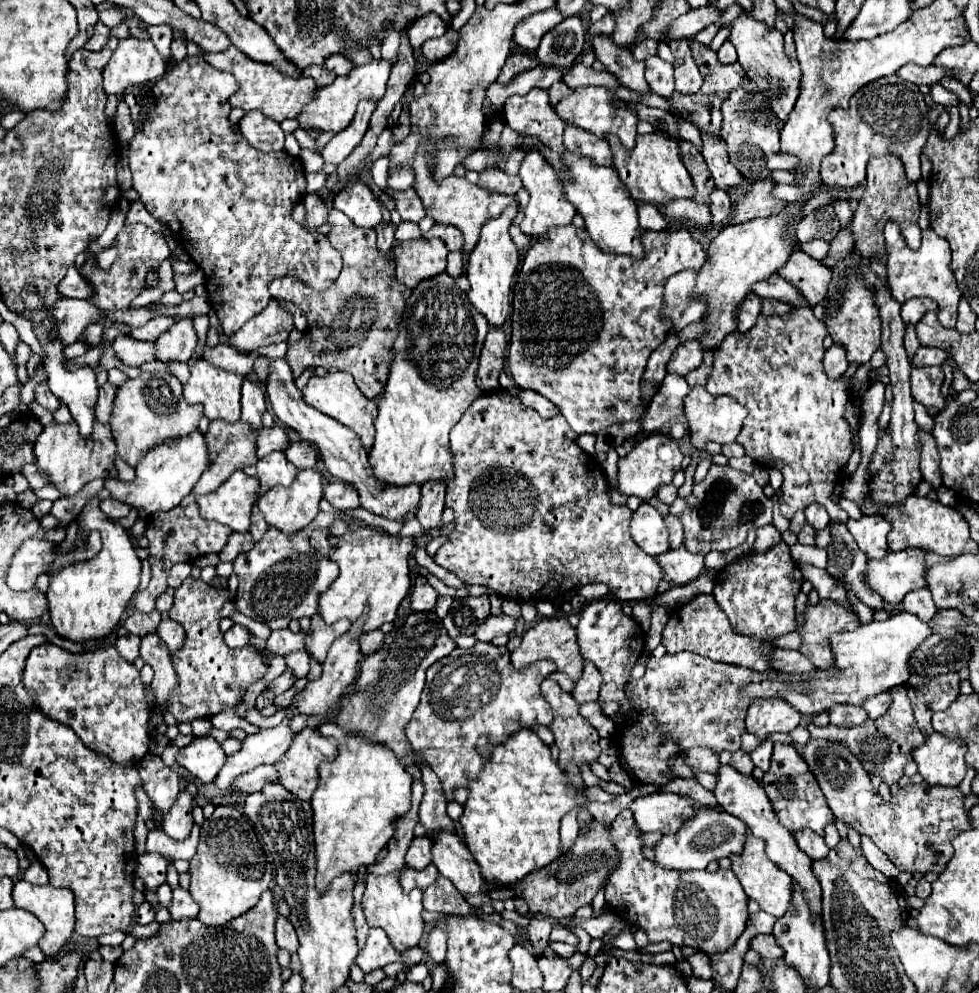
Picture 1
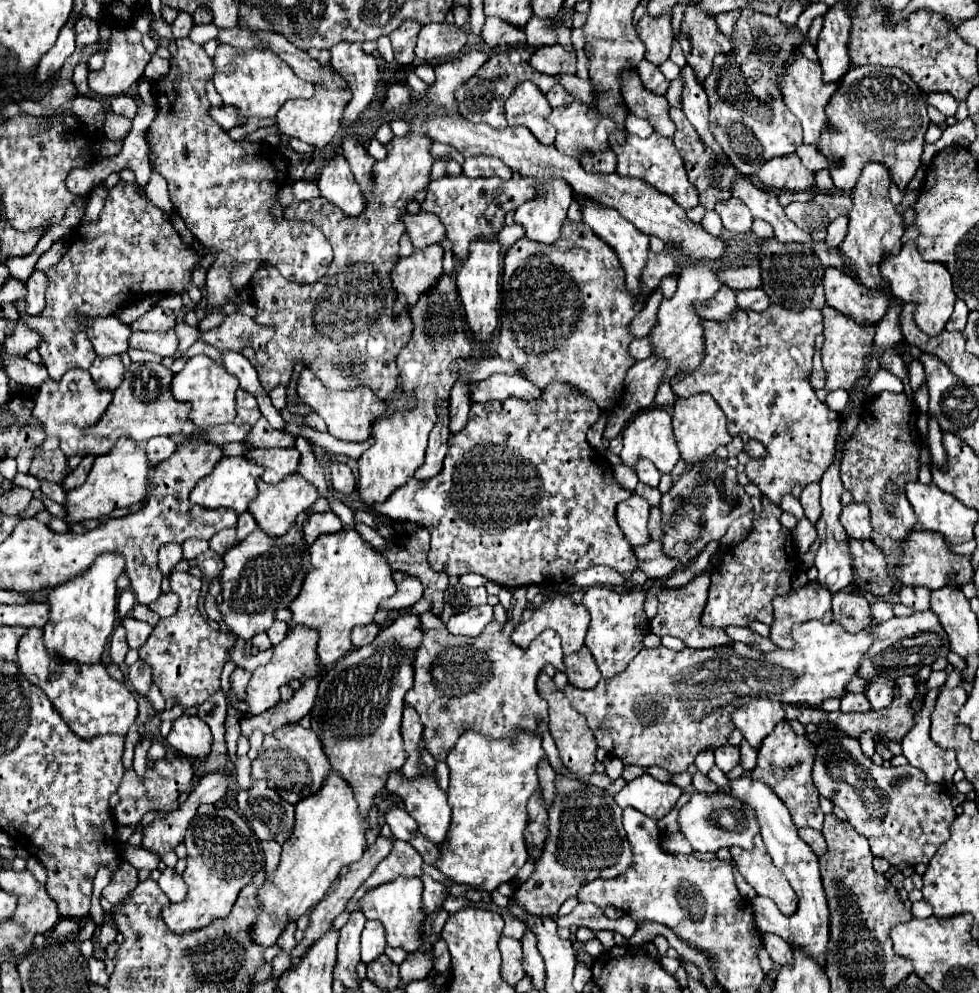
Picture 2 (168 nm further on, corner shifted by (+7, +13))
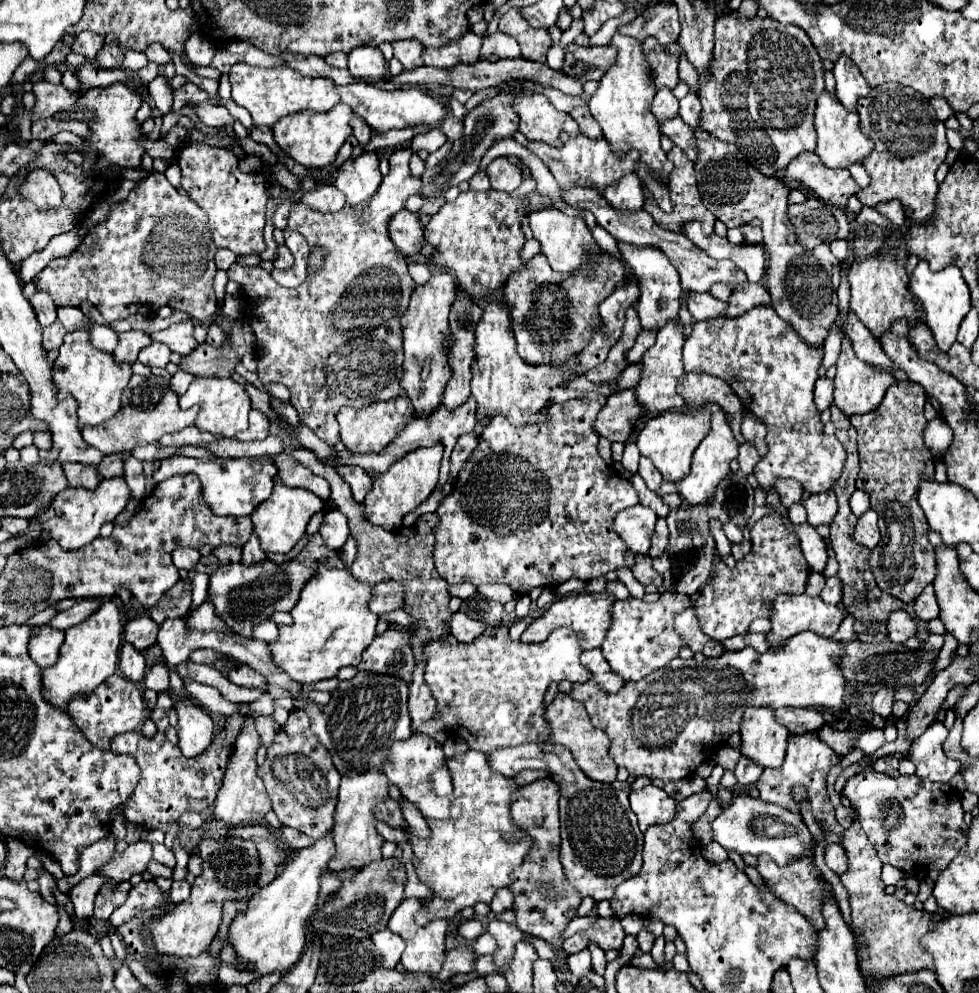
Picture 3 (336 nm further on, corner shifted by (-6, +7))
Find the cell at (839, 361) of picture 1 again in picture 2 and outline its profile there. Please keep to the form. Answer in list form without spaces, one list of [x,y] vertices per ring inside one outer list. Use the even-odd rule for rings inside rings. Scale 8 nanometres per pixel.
[[[815,352],[813,356],[813,372],[811,372],[811,388],[819,390],[825,386],[825,374],[823,374],[823,366],[821,366],[821,354]]]

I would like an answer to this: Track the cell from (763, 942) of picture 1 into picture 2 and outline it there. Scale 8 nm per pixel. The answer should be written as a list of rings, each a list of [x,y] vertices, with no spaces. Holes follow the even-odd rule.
[[[763,934],[763,946],[775,964],[785,966],[785,964],[793,962],[793,950],[783,938],[779,938],[775,934]]]

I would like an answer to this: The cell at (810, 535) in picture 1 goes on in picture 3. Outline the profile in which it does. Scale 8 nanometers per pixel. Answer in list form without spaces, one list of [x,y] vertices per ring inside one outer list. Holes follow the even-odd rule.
[[[778,480],[776,482],[776,492],[780,494],[780,502],[784,508],[790,508],[792,504],[802,502],[802,488],[796,484],[796,480]]]

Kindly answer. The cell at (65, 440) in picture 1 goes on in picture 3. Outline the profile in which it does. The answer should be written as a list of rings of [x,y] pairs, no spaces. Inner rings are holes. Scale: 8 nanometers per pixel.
[[[78,328],[66,334],[64,344],[60,346],[60,354],[52,368],[52,378],[56,386],[56,400],[64,400],[68,396],[78,402],[78,426],[84,428],[88,424],[102,424],[116,416],[122,408],[122,392],[128,386],[132,370],[128,364],[116,364],[112,354],[96,350],[88,342],[88,332]]]

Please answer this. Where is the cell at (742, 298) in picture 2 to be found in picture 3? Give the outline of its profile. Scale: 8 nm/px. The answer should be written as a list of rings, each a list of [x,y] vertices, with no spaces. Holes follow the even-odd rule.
[[[746,284],[732,292],[732,296],[728,300],[726,316],[728,318],[742,316],[744,312],[748,312],[750,308],[756,308],[756,306],[770,306],[768,290],[762,284]]]

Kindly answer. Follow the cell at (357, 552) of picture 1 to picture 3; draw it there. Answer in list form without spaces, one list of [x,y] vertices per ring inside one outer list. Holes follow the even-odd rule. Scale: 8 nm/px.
[[[318,564],[318,574],[302,588],[298,604],[290,610],[294,624],[278,626],[280,636],[270,644],[276,664],[300,684],[334,678],[342,666],[358,666],[364,648],[376,636],[378,616],[368,608],[372,590],[372,584],[356,580],[348,568]]]

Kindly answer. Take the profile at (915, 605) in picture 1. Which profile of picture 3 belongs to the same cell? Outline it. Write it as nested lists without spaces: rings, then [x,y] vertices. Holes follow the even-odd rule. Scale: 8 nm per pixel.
[[[928,584],[922,594],[916,598],[914,602],[914,612],[920,620],[928,622],[932,618],[938,618],[938,604],[936,604],[936,596],[934,596],[934,588],[932,584]]]

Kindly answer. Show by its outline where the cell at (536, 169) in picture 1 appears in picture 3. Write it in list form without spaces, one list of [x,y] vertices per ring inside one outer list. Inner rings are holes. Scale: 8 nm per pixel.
[[[548,208],[542,212],[532,212],[528,216],[528,220],[530,220],[530,230],[532,230],[534,238],[542,246],[542,254],[548,258],[550,266],[556,272],[570,274],[570,272],[578,270],[588,260],[586,254],[592,252],[592,248],[598,248],[598,244],[592,238],[592,232],[588,230],[584,218],[580,218],[580,216],[568,216],[556,208]]]

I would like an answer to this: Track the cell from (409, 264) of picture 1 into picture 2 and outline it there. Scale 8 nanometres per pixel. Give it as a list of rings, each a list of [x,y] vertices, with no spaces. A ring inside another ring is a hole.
[[[439,244],[415,250],[409,258],[399,258],[391,274],[393,288],[397,292],[393,314],[411,310],[423,294],[429,294],[443,276],[443,248]]]

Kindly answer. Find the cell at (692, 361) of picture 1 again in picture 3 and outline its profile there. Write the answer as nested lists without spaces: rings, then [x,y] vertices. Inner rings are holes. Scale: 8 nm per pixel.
[[[620,390],[608,396],[608,402],[602,408],[598,420],[594,422],[594,428],[600,436],[608,438],[610,442],[626,442],[640,416],[642,406],[636,400],[636,390]]]

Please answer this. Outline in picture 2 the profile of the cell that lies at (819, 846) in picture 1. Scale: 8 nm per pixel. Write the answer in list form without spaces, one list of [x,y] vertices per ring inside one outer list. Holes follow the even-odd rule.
[[[799,830],[799,836],[813,848],[813,852],[817,856],[823,856],[827,852],[827,846],[825,846],[825,838],[821,832],[817,830]]]

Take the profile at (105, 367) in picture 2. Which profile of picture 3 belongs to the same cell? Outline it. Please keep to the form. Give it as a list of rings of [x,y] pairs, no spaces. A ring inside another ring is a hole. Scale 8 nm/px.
[[[124,332],[120,334],[120,342],[118,348],[114,350],[114,360],[116,362],[124,362],[124,364],[132,364],[138,358],[138,352],[148,346],[152,340],[148,334],[144,332]]]

